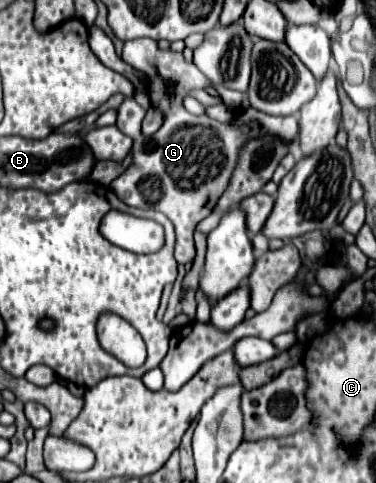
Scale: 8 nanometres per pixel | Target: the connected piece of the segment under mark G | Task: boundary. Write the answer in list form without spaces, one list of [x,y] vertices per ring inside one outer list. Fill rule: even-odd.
[[[132,39],[124,41],[122,59],[148,77],[148,95],[152,107],[158,107],[162,113],[166,113],[166,117],[154,135],[144,139],[140,147],[132,147],[134,161],[124,175],[116,179],[116,195],[130,207],[156,209],[164,213],[176,229],[174,259],[186,265],[192,263],[196,255],[192,239],[194,227],[212,213],[214,203],[224,193],[224,187],[232,175],[232,167],[236,165],[236,151],[240,149],[240,143],[244,143],[248,135],[260,135],[260,131],[270,131],[280,135],[280,139],[294,141],[298,137],[298,119],[296,115],[264,115],[252,107],[236,115],[230,125],[210,117],[192,117],[182,105],[184,97],[194,89],[206,89],[214,85],[200,69],[196,69],[194,63],[186,61],[182,53],[160,49],[152,39]]]

